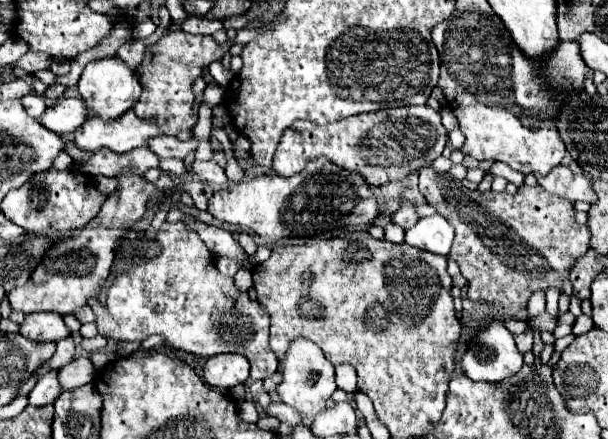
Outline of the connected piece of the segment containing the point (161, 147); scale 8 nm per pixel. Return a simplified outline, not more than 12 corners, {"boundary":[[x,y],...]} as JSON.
{"boundary":[[156,136],[148,148],[160,158],[184,160],[198,148],[198,140]]}

